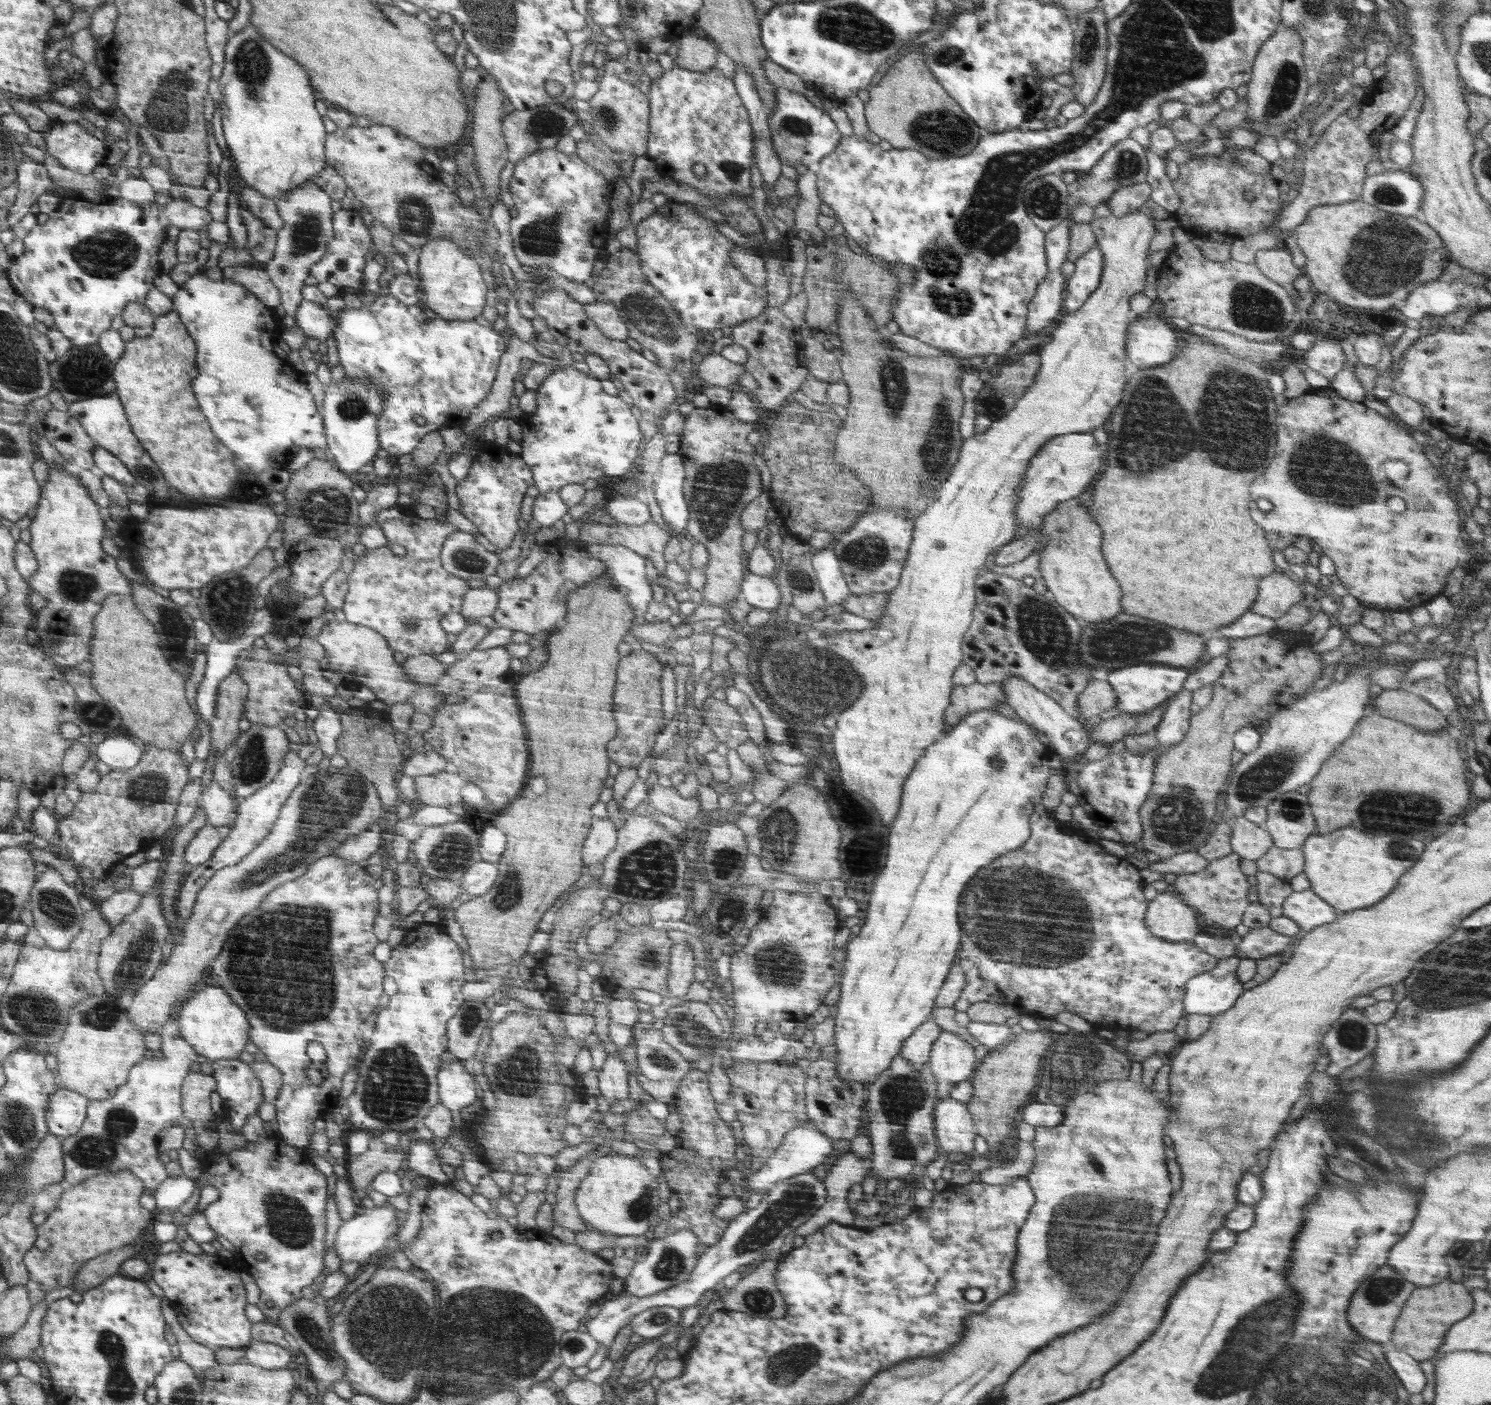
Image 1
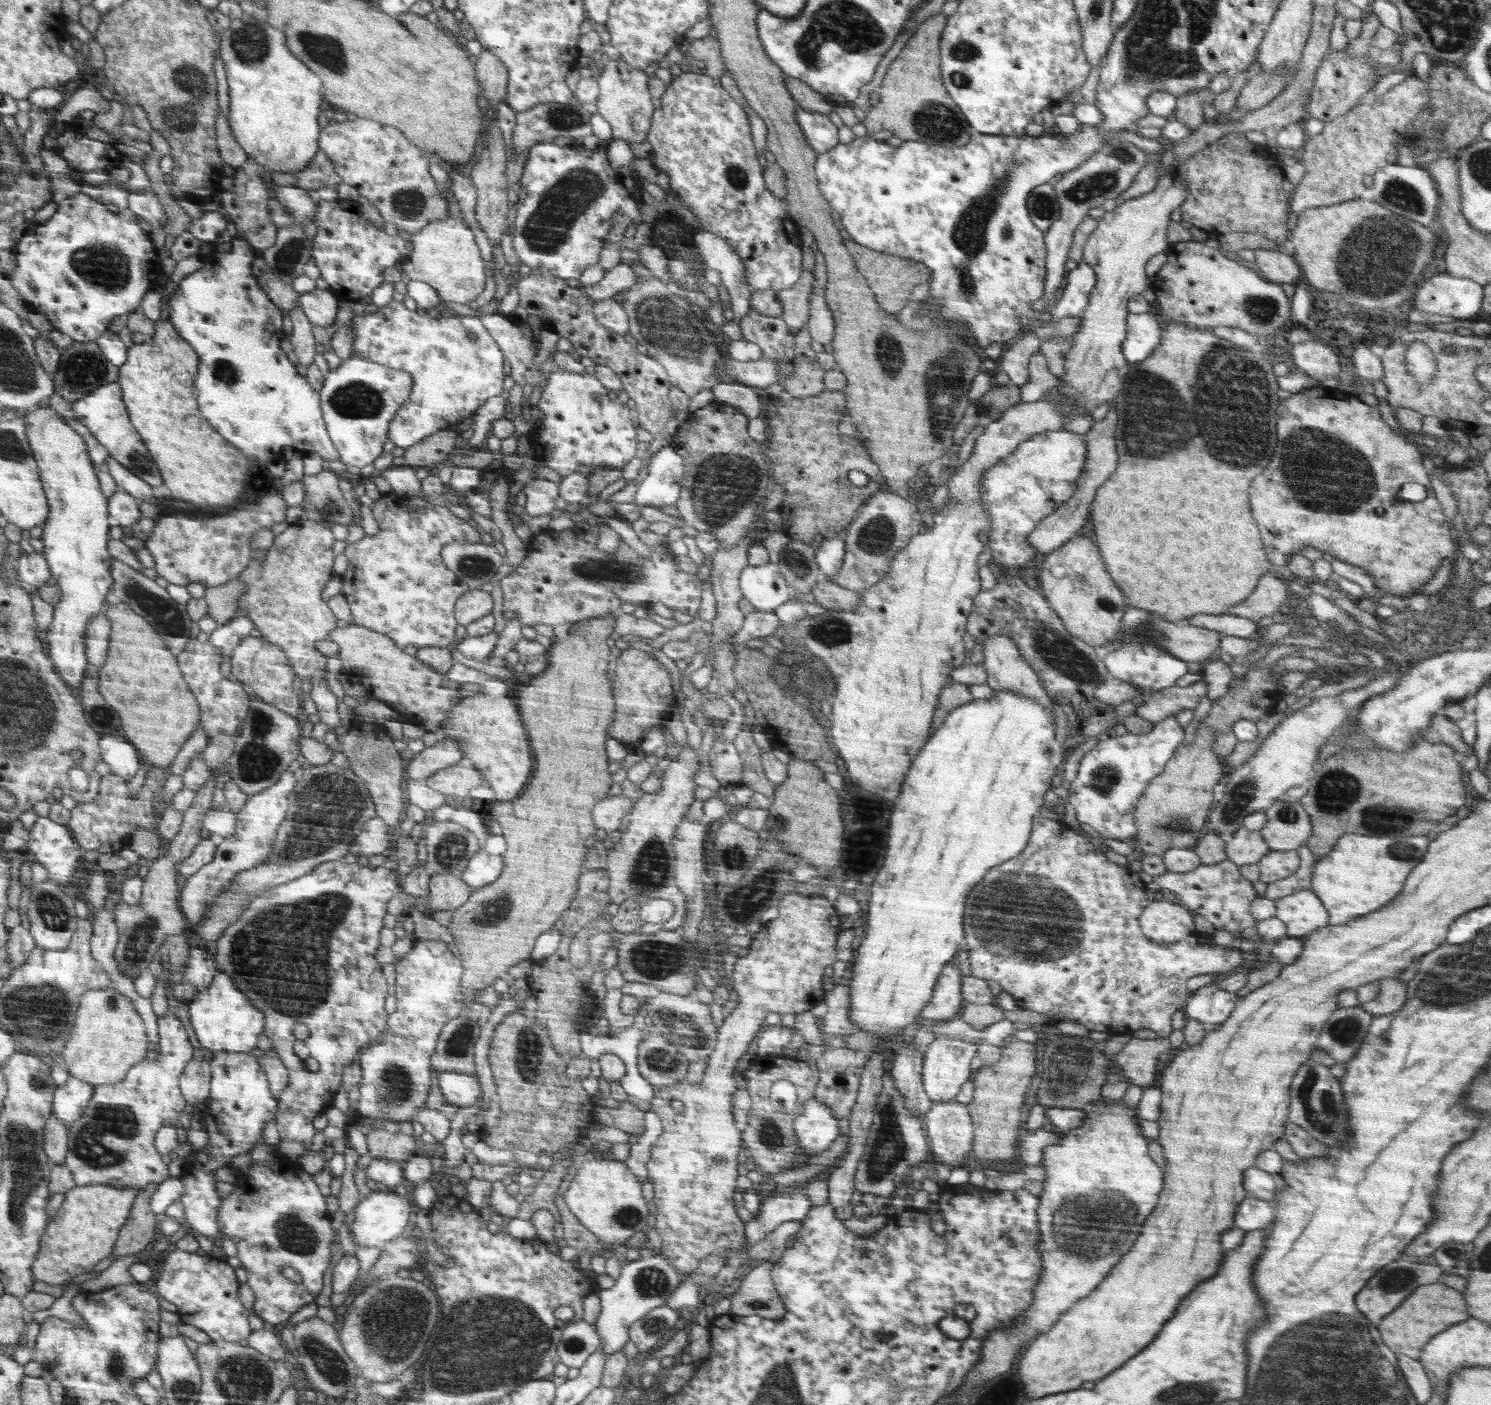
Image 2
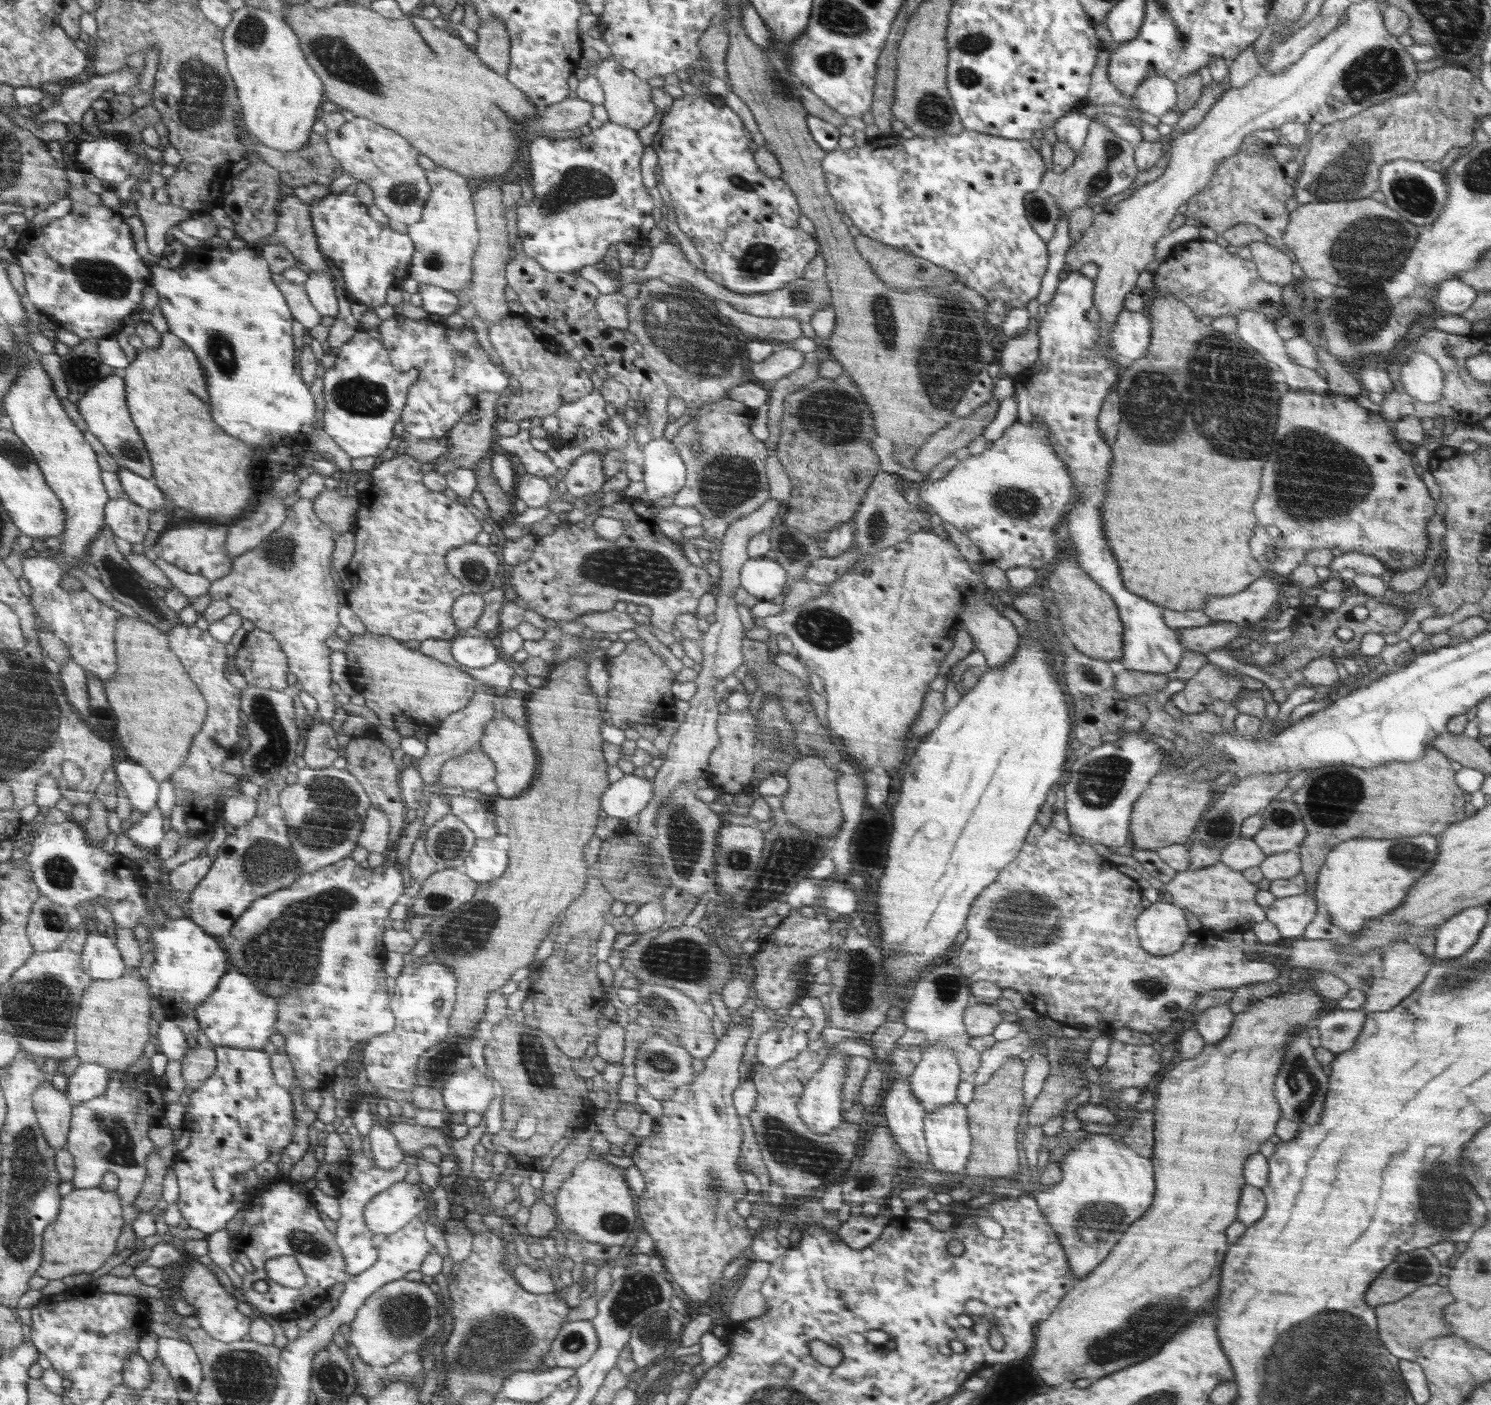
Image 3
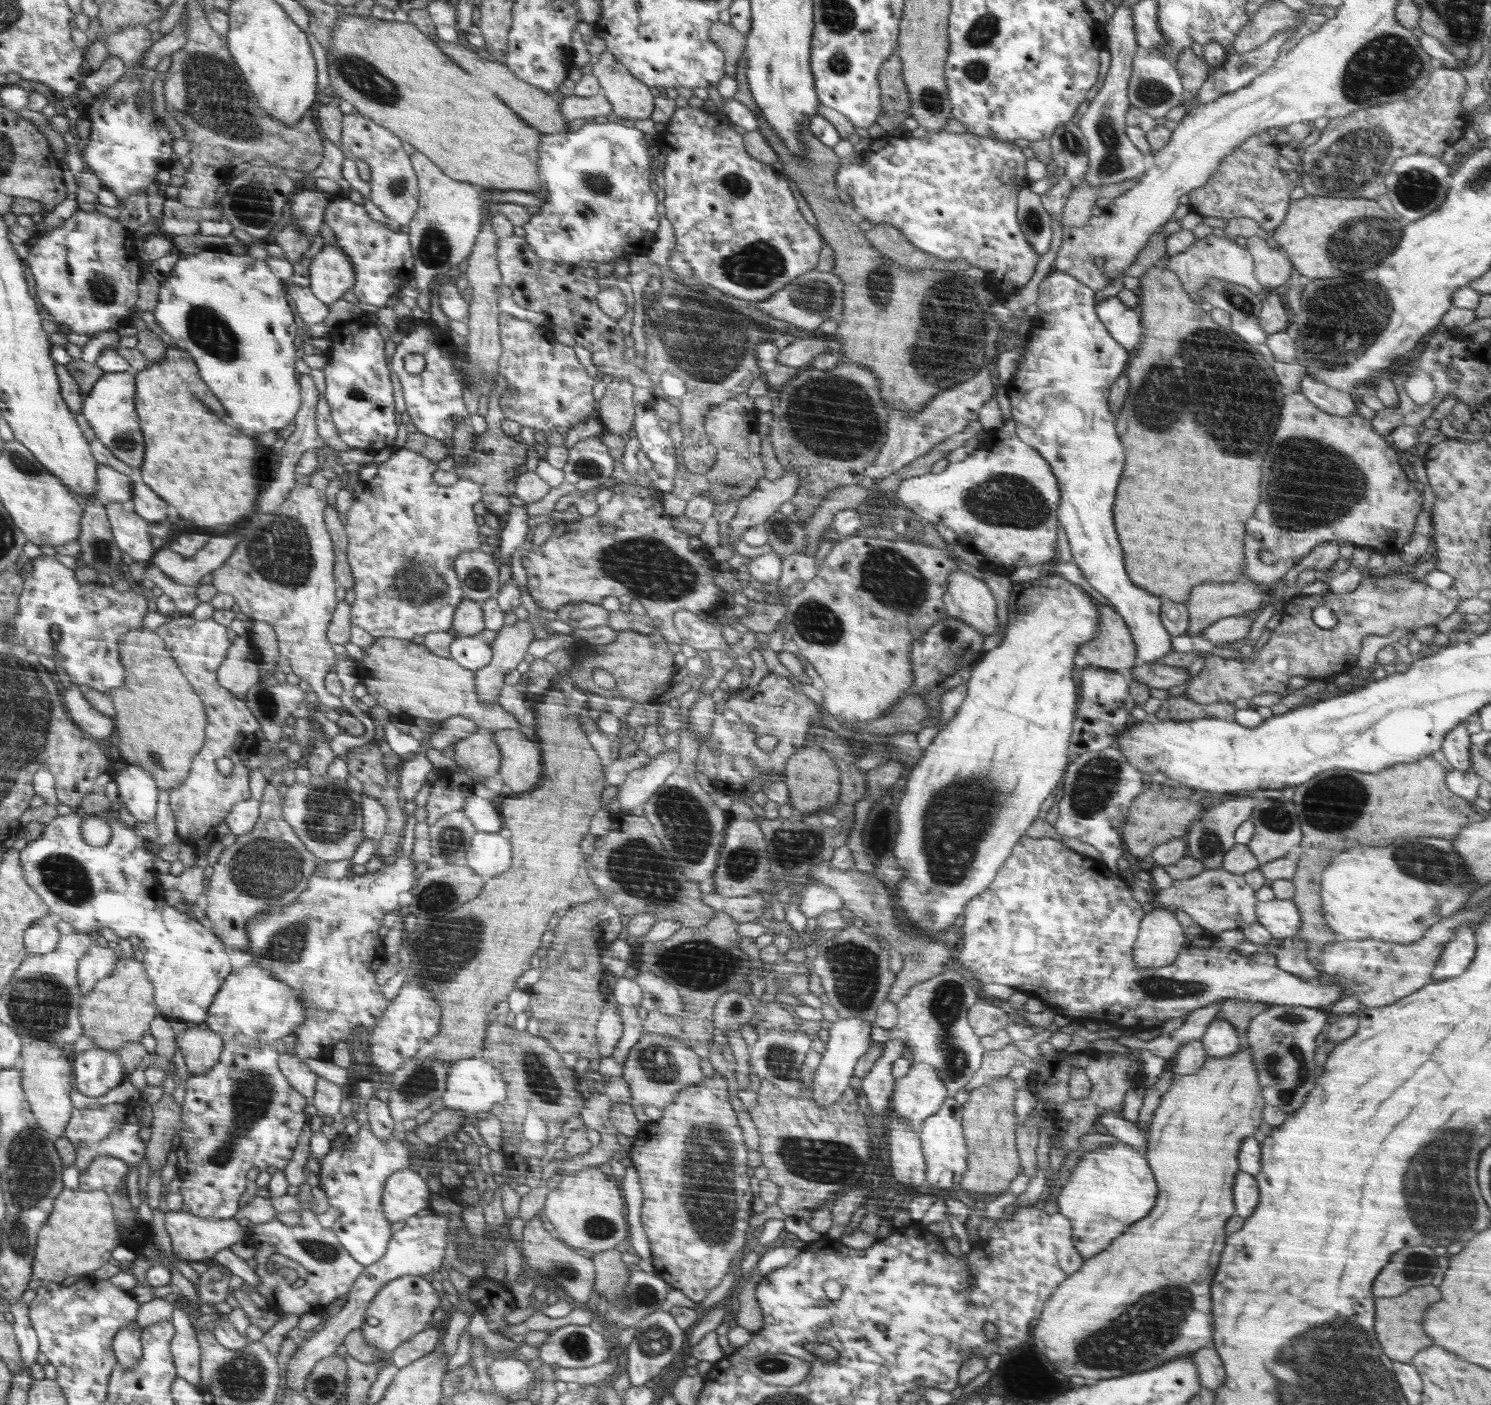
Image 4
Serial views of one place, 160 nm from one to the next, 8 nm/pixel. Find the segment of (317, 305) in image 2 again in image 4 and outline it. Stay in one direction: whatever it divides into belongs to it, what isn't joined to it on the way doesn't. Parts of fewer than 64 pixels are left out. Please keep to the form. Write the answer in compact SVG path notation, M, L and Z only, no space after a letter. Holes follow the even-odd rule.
M334 242L325 245L309 266L308 288L324 304L337 302L348 288L356 286L352 260Z

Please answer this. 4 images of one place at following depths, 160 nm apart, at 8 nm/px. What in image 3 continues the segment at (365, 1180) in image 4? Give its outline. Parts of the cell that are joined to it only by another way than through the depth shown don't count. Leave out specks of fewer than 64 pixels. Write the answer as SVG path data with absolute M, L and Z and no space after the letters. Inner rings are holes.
M402 1161L396 1168L382 1170L377 1164L366 1172L347 1167L343 1169L340 1176L333 1180L337 1188L336 1198L338 1199L341 1212L340 1219L336 1221L336 1236L341 1252L344 1254L345 1271L351 1276L356 1276L366 1271L377 1262L378 1249L372 1245L373 1232L370 1232L368 1224L365 1223L364 1212L369 1202L381 1192L388 1190L393 1184L401 1182L408 1172L408 1164Z

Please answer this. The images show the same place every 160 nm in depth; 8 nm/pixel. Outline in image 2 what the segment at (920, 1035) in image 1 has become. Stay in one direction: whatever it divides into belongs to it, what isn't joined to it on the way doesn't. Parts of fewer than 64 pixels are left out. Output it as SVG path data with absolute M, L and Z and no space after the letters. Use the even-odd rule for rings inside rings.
M911 1042L906 1048L899 1050L895 1054L895 1058L890 1076L894 1078L899 1093L905 1098L907 1109L924 1118L934 1103L923 1089L922 1062L924 1055L914 1049Z

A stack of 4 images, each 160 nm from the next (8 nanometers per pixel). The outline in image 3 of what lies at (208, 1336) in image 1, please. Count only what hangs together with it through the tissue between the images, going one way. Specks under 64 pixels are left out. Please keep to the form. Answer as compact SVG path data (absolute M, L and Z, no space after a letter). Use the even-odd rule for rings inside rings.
M187 1257L186 1271L181 1278L178 1294L182 1296L190 1306L195 1306L201 1327L212 1337L225 1343L231 1343L247 1339L249 1328L252 1326L251 1317L244 1316L238 1309L237 1304L240 1295L226 1292L218 1276L198 1260L190 1260Z

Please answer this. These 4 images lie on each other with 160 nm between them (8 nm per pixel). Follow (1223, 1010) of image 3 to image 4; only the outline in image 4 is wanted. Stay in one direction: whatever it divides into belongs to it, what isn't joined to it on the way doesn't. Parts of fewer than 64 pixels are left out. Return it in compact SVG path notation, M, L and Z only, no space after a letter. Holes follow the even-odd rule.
M1214 1020L1208 1025L1208 1030L1202 1036L1201 1043L1208 1057L1218 1058L1234 1054L1243 1042L1232 1024L1224 1020Z

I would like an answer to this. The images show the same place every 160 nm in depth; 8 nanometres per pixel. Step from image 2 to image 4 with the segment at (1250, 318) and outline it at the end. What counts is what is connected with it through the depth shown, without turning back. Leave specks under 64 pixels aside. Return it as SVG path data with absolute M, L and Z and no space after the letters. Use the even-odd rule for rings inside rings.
M1210 234L1203 239L1196 239L1180 254L1174 256L1166 256L1158 262L1162 268L1171 270L1182 283L1183 289L1190 295L1190 300L1200 304L1199 290L1211 280L1211 278L1219 278L1226 282L1233 282L1240 286L1249 288L1254 294L1264 296L1268 292L1268 288L1262 286L1258 279L1254 276L1253 258L1246 248L1242 248L1234 240L1226 237L1217 237Z

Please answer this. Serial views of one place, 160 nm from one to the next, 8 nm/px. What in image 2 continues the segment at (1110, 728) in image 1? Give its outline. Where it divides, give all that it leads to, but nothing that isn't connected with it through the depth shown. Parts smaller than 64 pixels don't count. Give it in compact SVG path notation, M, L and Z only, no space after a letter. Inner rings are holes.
M1203 678L1190 686L1179 687L1174 685L1139 700L1135 714L1148 722L1157 723L1186 708L1195 709L1200 698L1206 694L1207 684Z

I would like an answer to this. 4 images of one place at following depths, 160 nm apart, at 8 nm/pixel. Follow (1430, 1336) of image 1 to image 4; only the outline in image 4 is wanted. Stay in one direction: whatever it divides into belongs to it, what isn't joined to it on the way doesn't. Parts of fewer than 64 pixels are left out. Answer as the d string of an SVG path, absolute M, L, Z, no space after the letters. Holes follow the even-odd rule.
M1417 1286L1410 1288L1404 1294L1390 1298L1375 1298L1375 1333L1377 1334L1381 1347L1384 1348L1386 1356L1390 1356L1393 1361L1408 1363L1422 1348L1432 1346L1430 1338L1424 1332L1422 1326L1422 1316L1426 1312L1426 1308L1434 1302L1442 1300L1442 1294L1438 1292L1436 1286ZM1410 1326L1412 1328L1406 1328ZM1416 1342L1416 1344L1414 1344Z

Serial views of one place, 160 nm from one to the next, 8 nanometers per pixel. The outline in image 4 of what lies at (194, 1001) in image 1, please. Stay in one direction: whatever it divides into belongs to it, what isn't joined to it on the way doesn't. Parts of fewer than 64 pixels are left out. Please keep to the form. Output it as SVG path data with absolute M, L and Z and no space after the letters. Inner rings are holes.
M255 962L238 969L225 979L224 986L218 991L213 1005L209 1008L204 1025L209 1030L222 1037L225 1043L236 1042L250 1047L272 1046L274 1040L284 1038L284 1036L294 1035L294 1031L306 1020L306 1008L300 1006L300 1000L296 994L280 982L271 972L265 968L260 968Z

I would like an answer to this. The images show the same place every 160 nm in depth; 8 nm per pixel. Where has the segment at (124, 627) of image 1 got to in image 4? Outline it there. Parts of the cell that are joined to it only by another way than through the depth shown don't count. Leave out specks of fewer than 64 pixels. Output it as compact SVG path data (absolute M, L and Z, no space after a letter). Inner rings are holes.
M148 627L134 629L121 640L121 654L126 670L128 670L128 682L122 688L115 688L109 694L116 702L118 714L118 736L126 744L122 746L124 758L132 765L143 766L150 770L158 781L162 791L178 788L190 772L192 758L198 754L198 750L204 744L204 726L206 726L206 714L204 714L203 700L196 696L190 682L186 680L186 674L180 670L178 662L174 660L172 652L168 650L164 638L157 632L152 632Z

